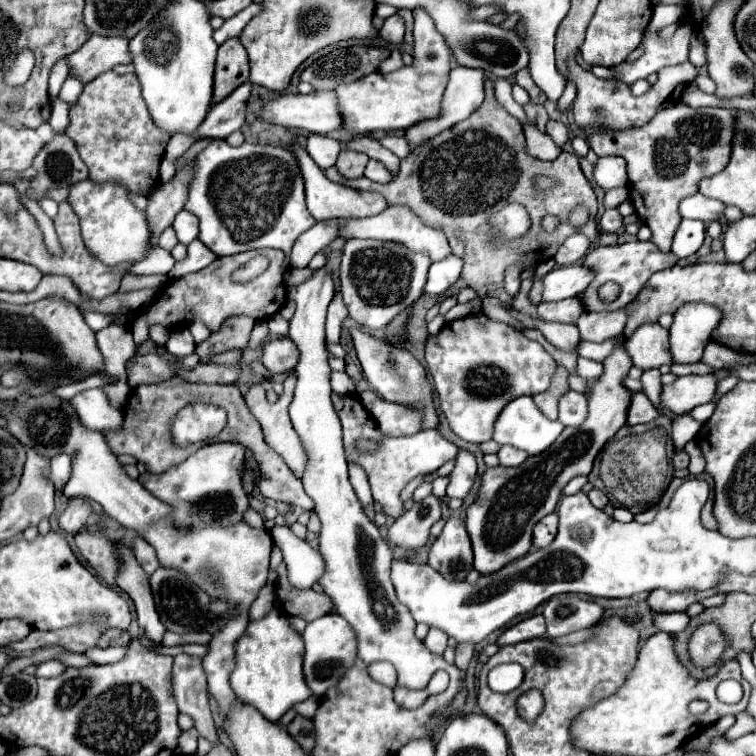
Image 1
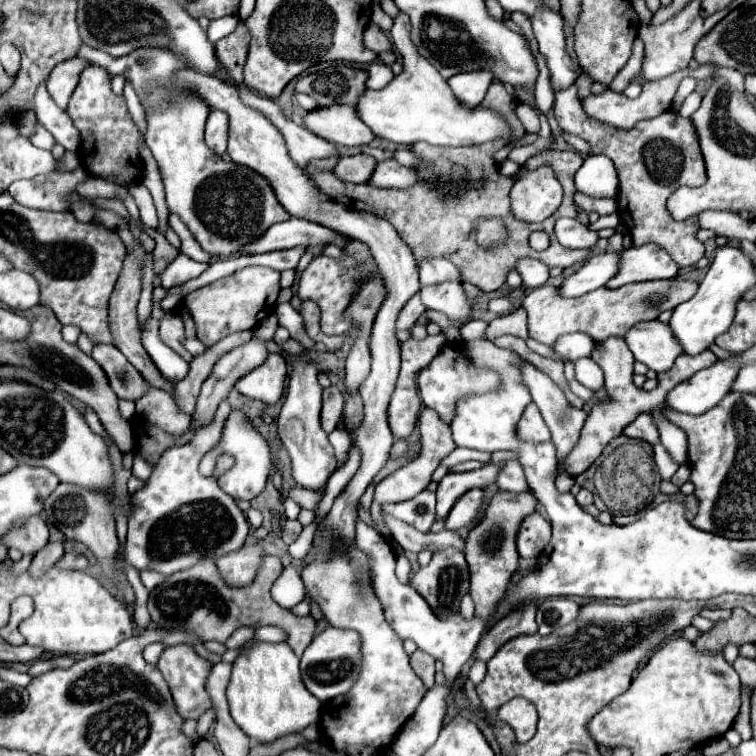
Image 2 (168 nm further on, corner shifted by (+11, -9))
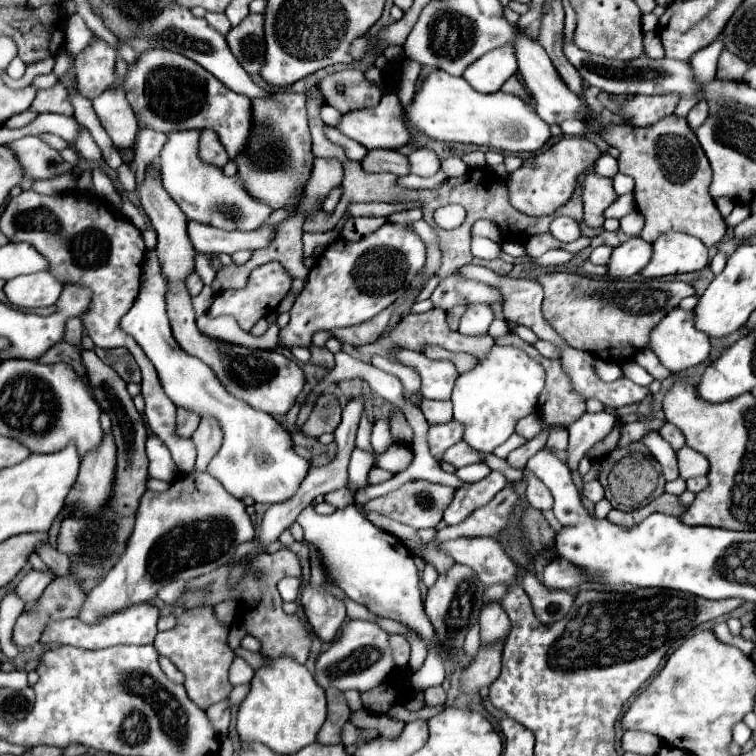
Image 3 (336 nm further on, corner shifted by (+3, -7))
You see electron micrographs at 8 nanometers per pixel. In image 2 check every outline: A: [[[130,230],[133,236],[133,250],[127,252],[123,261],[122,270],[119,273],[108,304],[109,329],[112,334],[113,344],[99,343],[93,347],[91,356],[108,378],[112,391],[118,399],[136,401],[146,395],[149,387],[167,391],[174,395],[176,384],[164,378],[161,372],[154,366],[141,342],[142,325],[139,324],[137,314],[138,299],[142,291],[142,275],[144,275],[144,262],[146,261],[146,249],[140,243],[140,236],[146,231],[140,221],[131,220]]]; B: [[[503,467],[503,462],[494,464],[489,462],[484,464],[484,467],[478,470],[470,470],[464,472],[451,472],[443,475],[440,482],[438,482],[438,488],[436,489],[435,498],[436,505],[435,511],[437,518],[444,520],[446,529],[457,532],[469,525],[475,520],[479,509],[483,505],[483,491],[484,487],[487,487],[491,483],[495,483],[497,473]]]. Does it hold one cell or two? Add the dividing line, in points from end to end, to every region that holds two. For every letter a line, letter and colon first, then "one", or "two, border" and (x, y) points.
A: two, border (113, 343), (131, 364), (150, 385)
B: two, border (481, 488), (472, 487), (466, 490), (453, 503), (445, 518)

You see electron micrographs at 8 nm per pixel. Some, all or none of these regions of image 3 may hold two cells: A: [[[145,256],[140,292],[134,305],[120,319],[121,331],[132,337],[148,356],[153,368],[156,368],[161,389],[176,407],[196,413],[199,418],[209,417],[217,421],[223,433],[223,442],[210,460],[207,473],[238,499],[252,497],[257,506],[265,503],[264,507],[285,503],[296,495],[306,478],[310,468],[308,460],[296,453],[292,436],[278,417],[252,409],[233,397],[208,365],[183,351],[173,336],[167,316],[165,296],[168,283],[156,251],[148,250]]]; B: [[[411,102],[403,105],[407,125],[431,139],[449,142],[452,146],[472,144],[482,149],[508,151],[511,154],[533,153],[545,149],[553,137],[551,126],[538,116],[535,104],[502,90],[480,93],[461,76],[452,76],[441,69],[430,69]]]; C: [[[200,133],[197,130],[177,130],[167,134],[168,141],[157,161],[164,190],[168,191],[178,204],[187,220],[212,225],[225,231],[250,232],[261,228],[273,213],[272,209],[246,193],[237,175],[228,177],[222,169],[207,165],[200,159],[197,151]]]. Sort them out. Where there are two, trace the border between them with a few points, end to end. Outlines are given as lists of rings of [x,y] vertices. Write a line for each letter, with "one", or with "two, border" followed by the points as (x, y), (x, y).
A: one
B: one
C: one

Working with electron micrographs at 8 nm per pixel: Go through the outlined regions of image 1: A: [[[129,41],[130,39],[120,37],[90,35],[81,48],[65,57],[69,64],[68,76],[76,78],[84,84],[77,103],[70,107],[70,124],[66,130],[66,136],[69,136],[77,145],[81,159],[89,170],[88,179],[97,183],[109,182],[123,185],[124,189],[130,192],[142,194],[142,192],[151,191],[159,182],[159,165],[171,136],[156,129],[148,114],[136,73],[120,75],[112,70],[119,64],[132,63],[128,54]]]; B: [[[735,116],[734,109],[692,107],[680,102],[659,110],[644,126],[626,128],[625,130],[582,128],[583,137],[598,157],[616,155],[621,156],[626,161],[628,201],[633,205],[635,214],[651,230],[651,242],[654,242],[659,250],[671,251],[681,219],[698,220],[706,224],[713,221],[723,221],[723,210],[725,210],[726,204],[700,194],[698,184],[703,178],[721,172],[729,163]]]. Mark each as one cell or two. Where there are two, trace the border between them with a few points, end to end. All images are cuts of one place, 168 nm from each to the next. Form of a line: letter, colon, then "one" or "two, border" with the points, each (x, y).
A: two, border (111, 70), (99, 73), (84, 85)
B: two, border (697, 191), (687, 195), (678, 204), (678, 214), (682, 218)

